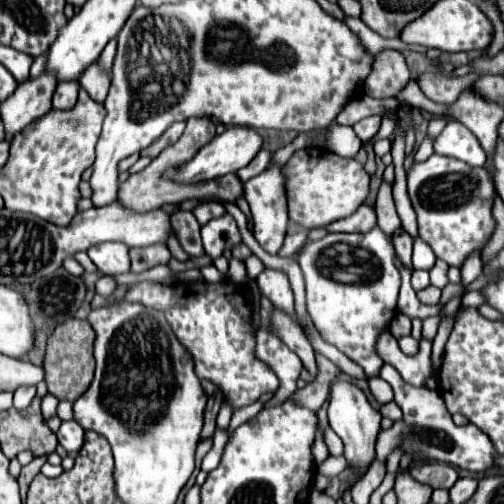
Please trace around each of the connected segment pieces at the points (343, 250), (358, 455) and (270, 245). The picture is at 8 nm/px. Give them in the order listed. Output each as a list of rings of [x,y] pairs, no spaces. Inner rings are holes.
[[[374,227],[368,233],[328,233],[324,239],[306,245],[298,257],[298,265],[306,279],[306,305],[310,305],[310,317],[320,331],[322,339],[338,347],[346,357],[356,361],[368,377],[376,377],[382,369],[382,359],[378,357],[374,345],[378,335],[390,325],[396,317],[396,301],[400,289],[400,273],[394,265],[394,245],[392,241]]]
[[[340,381],[332,385],[330,405],[328,405],[328,421],[330,421],[330,427],[336,431],[336,435],[342,439],[344,457],[348,461],[348,467],[352,469],[352,473],[346,479],[348,489],[366,475],[368,467],[374,461],[374,441],[380,431],[380,419],[382,419],[380,413],[368,403],[366,395],[356,385],[340,383]]]
[[[268,167],[260,175],[252,177],[244,183],[246,189],[246,201],[250,205],[252,217],[254,217],[254,237],[266,249],[268,253],[276,255],[278,249],[284,243],[286,227],[288,227],[288,213],[286,213],[286,191],[284,191],[284,177],[280,173],[280,167]]]

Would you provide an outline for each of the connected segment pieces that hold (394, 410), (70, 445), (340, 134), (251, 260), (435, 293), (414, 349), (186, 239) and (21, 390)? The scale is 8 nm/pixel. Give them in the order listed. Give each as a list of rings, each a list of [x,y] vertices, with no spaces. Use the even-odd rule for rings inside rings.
[[[394,401],[382,405],[382,407],[380,407],[380,413],[382,413],[382,417],[388,417],[388,419],[392,419],[392,421],[398,421],[398,419],[402,417],[402,411],[400,411],[400,407],[398,407]]]
[[[62,421],[60,429],[58,429],[58,443],[68,451],[68,453],[76,453],[82,447],[84,441],[84,429],[76,423],[76,421]]]
[[[338,123],[330,125],[328,133],[326,133],[326,149],[340,155],[340,157],[354,157],[358,153],[358,149],[362,147],[362,141],[356,137],[352,127],[342,127]]]
[[[254,254],[248,257],[244,261],[244,263],[246,265],[248,278],[250,280],[255,280],[258,277],[258,275],[265,269],[263,263]]]
[[[426,287],[426,289],[422,289],[422,291],[418,291],[418,299],[424,303],[424,305],[436,305],[438,301],[440,301],[440,289],[436,289],[436,287]]]
[[[411,335],[398,339],[398,345],[400,345],[402,353],[406,353],[406,355],[416,355],[418,353],[418,341]]]
[[[190,211],[172,213],[172,221],[174,221],[174,215],[176,215],[176,237],[182,243],[184,251],[192,257],[204,255],[204,249],[202,249],[202,243],[200,243],[200,225],[198,223],[192,225],[190,221],[196,221],[196,219],[188,217],[192,213]]]
[[[18,387],[14,391],[14,407],[24,409],[26,405],[30,405],[34,395],[36,395],[36,387]]]

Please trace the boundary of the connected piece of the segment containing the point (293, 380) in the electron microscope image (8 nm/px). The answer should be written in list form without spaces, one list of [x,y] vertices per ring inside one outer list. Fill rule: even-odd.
[[[262,296],[260,307],[262,323],[260,323],[260,329],[258,329],[258,335],[256,335],[254,355],[260,361],[264,361],[270,369],[274,369],[276,377],[280,379],[280,389],[270,399],[270,405],[282,405],[296,391],[297,380],[303,369],[303,364],[294,351],[290,351],[286,345],[282,345],[282,341],[272,333],[270,327],[272,302]]]

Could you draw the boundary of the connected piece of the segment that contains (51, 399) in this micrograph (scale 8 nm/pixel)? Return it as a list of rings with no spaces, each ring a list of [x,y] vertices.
[[[46,393],[46,397],[42,399],[42,413],[46,419],[56,415],[56,405],[58,405],[58,399],[52,393]]]

